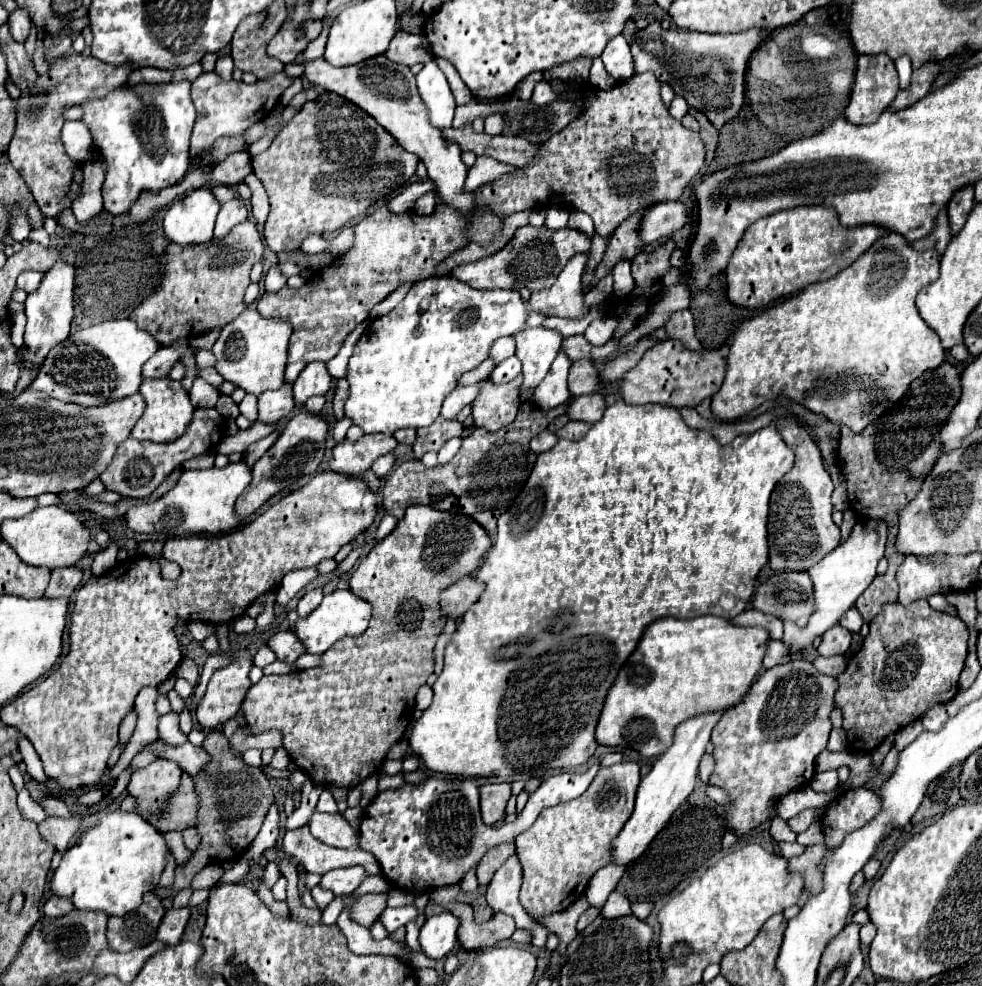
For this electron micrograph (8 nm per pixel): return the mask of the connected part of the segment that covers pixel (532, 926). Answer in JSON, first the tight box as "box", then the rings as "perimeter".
{"box":[486,852,550,948],"perimeter":[[[516,852],[496,870],[492,882],[488,884],[486,902],[494,912],[506,912],[516,920],[518,928],[524,928],[532,932],[532,944],[538,948],[544,948],[546,936],[550,934],[548,928],[532,922],[528,912],[518,902],[518,890],[522,884],[522,868],[518,862]]]}

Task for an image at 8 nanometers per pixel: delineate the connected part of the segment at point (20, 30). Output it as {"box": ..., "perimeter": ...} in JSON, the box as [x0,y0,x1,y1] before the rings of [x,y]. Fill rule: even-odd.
{"box":[8,8,30,42],"perimeter":[[[16,8],[14,12],[10,12],[8,16],[8,28],[10,28],[10,34],[16,42],[24,42],[28,38],[28,30],[30,30],[30,12],[26,8]]]}

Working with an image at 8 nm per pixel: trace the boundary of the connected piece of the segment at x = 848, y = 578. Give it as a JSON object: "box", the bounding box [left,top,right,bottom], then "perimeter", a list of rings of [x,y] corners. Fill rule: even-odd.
{"box":[784,522,886,654],"perimeter":[[[858,522],[846,542],[842,542],[838,548],[834,548],[830,554],[826,554],[818,564],[814,564],[808,574],[814,584],[814,612],[810,614],[810,620],[806,626],[796,626],[792,622],[784,624],[784,646],[786,652],[800,654],[808,646],[812,646],[814,638],[822,636],[826,630],[838,624],[844,610],[852,608],[858,596],[870,586],[870,582],[876,576],[876,564],[880,558],[884,558],[884,544],[886,544],[886,526],[880,522]]]}

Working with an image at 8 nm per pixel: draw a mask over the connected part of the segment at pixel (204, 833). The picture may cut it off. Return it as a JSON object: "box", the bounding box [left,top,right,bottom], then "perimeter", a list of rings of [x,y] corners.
{"box":[154,730,274,900],"perimeter":[[[220,730],[206,732],[202,748],[210,754],[210,762],[202,766],[196,776],[192,776],[196,796],[200,800],[198,802],[200,812],[198,812],[198,822],[196,822],[196,830],[200,834],[200,846],[198,850],[192,852],[186,864],[176,864],[172,888],[158,886],[154,890],[154,894],[160,900],[172,898],[176,892],[188,888],[194,874],[200,872],[210,862],[224,864],[224,862],[238,860],[244,854],[244,850],[248,850],[256,834],[260,832],[264,816],[274,804],[274,792],[264,772],[260,768],[244,764],[240,756],[232,756],[228,748],[228,738]]]}

